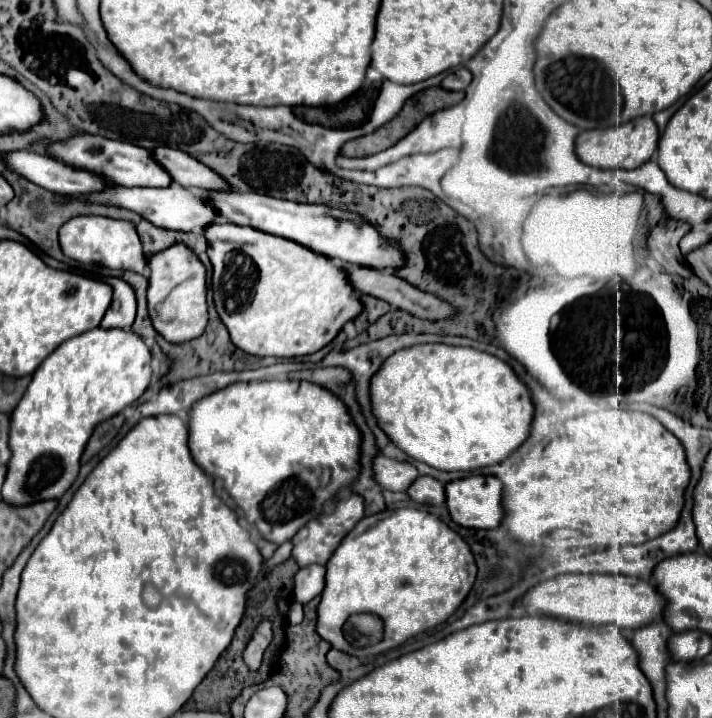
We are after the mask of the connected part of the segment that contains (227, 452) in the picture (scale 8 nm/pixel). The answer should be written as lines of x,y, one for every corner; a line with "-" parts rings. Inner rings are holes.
237,382
233,386
227,386
225,390
217,390
197,400
189,410
187,424
189,450
197,466
201,466
205,474
223,480
223,488
245,512
247,522
257,526
259,534
273,544
291,540
293,532
303,528
309,520
317,518
319,500
323,506
325,500
329,500
341,486
351,484
359,474
359,430
353,426
345,404
329,390
311,382
-
287,476
289,504
285,500

